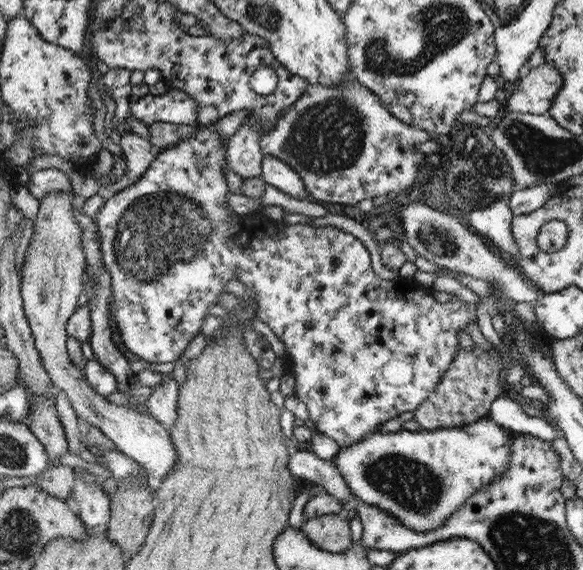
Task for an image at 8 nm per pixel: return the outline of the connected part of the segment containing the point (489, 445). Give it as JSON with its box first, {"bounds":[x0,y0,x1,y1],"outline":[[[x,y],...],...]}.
{"bounds":[336,416,516,532],"outline":[[[485,416],[481,421],[473,422],[469,427],[448,427],[436,430],[419,429],[416,431],[400,430],[397,432],[377,432],[361,438],[359,442],[340,448],[336,467],[365,504],[384,509],[389,516],[397,517],[401,524],[417,532],[429,532],[443,526],[481,487],[495,481],[510,466],[512,443],[516,437],[509,428],[501,427],[496,420]]]}

